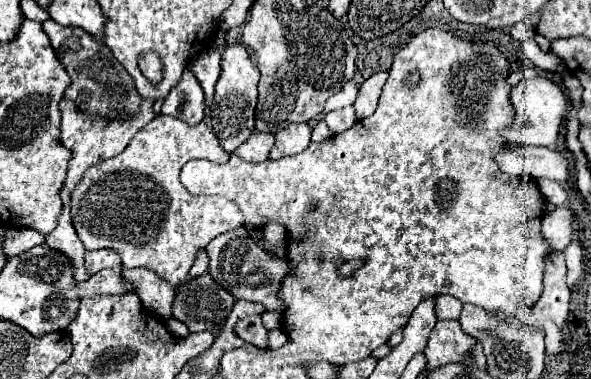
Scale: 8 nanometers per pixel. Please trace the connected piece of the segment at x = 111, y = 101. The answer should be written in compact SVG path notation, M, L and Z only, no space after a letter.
M52 19L44 21L42 25L58 61L72 79L72 83L64 91L68 99L76 101L78 107L86 113L100 113L102 117L120 117L120 113L134 113L134 109L138 109L142 99L134 89L132 77L128 77L126 69L112 57L110 49L102 41L96 41L80 27L56 25L56 21Z

